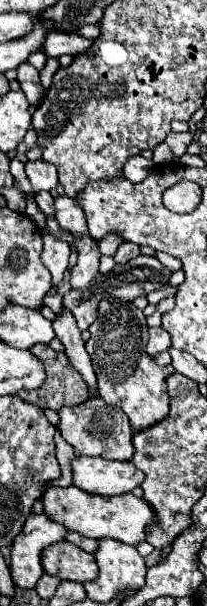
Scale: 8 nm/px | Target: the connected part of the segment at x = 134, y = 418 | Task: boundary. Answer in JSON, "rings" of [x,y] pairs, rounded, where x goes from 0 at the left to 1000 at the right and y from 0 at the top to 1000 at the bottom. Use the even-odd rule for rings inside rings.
{"rings":[[[493,498],[473,512],[473,531],[454,531],[435,545],[435,561],[415,564],[415,578],[444,591],[444,604],[473,624],[473,647],[502,663],[531,670],[570,670],[618,690],[647,713],[705,710],[802,690],[812,683],[812,650],[802,650],[802,624],[850,611],[831,602],[763,604],[705,584],[705,558],[715,538],[705,521],[657,505],[609,505],[618,498]]]}

